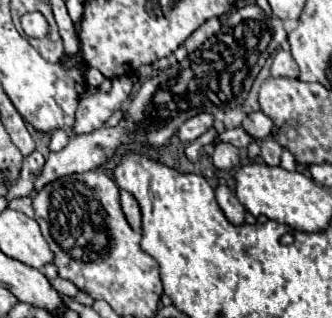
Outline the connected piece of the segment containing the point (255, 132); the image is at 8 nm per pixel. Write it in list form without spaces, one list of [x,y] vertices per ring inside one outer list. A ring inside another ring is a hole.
[[[255,111],[255,113],[249,113],[245,117],[245,121],[241,123],[241,127],[257,141],[261,139],[267,139],[271,135],[271,129],[273,129],[273,121],[269,121],[269,117],[265,117],[261,111]]]

